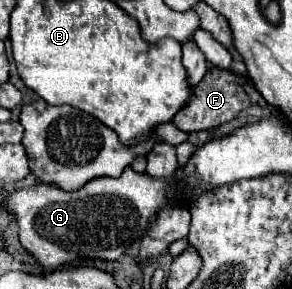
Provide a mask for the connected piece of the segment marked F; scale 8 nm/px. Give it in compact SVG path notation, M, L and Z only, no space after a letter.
M211 67L211 69L207 71L207 75L203 77L203 81L191 89L191 99L189 99L189 103L187 103L185 107L181 107L181 111L173 117L173 123L175 123L181 131L193 133L193 131L203 131L203 129L213 129L213 127L217 127L217 125L221 125L221 123L227 123L227 121L235 119L243 109L247 109L247 107L251 107L251 105L255 105L255 103L261 103L261 105L265 103L265 99L259 95L259 91L255 89L255 85L253 85L251 79L237 77L237 73L233 73L233 71L229 71L229 69L225 69L223 75L233 75L233 77L227 77L227 79L225 79L225 77L221 77L221 73L219 73L217 79L209 79L209 75L215 73L215 71L223 71L223 69Z

